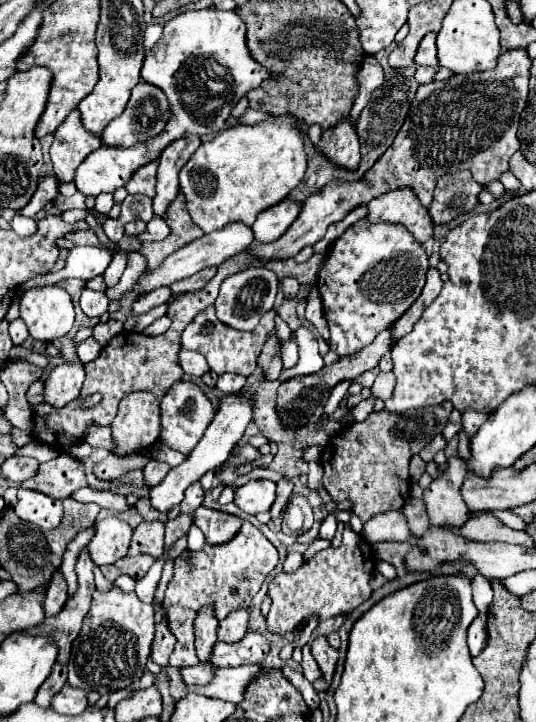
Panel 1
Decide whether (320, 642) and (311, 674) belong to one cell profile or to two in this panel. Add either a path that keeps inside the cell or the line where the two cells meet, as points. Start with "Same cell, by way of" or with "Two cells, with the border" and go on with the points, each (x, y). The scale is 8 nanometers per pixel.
Two cells, with the border (311, 646), (311, 653), (313, 654), (313, 657), (315, 658), (317, 665), (319, 665), (320, 667), (322, 677)

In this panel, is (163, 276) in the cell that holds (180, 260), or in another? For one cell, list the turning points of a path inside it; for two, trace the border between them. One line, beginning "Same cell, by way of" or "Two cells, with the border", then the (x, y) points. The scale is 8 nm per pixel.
Same cell, by way of (173, 270)

